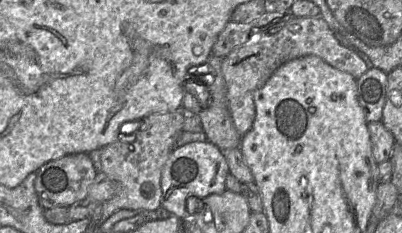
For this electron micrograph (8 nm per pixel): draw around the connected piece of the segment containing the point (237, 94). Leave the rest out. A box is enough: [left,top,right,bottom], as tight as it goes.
[222,17,369,134]

